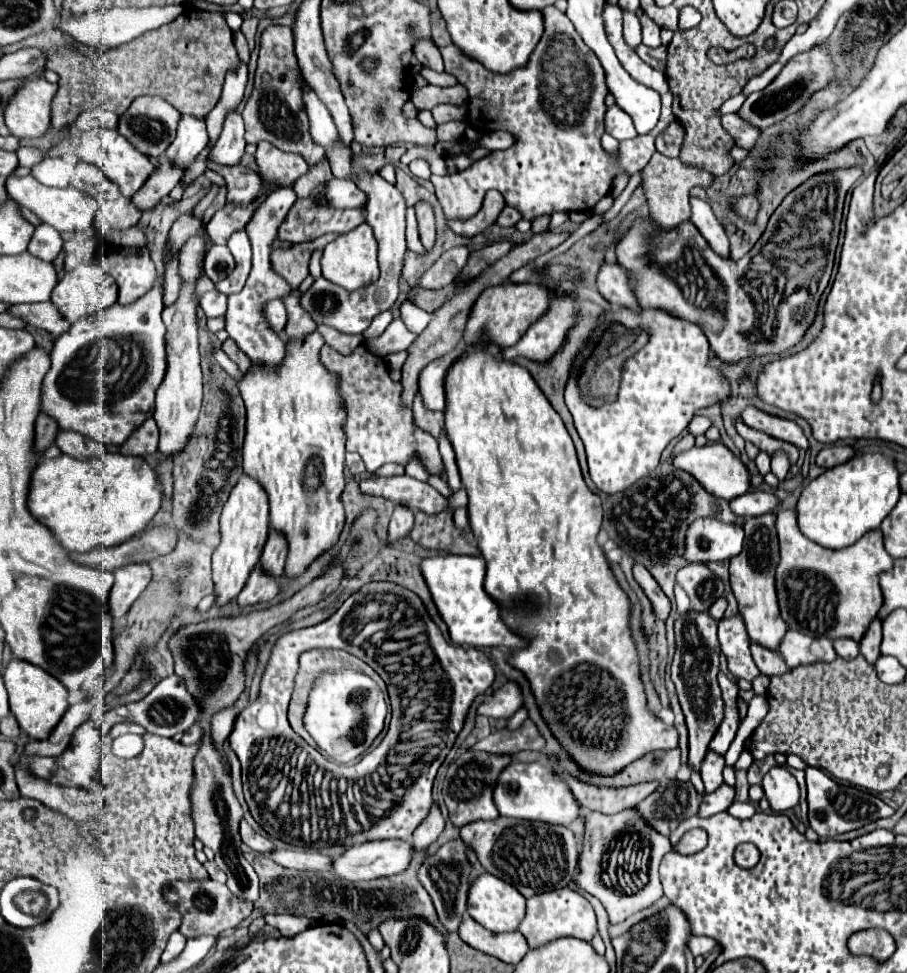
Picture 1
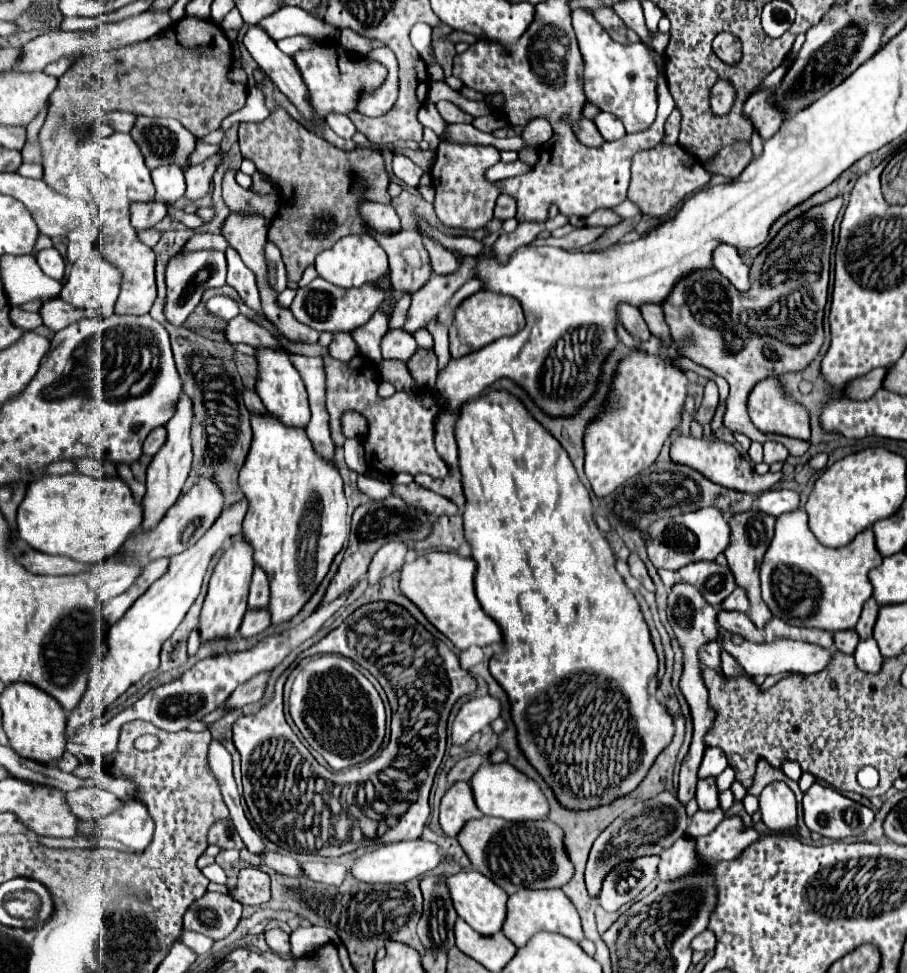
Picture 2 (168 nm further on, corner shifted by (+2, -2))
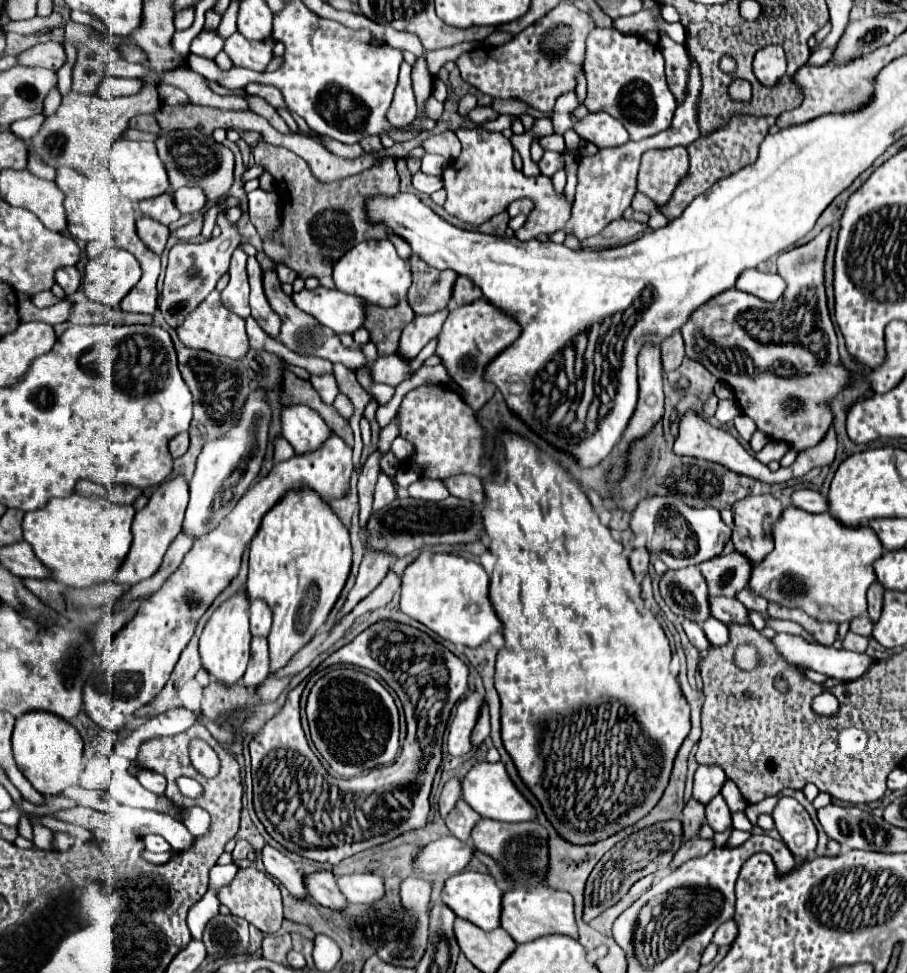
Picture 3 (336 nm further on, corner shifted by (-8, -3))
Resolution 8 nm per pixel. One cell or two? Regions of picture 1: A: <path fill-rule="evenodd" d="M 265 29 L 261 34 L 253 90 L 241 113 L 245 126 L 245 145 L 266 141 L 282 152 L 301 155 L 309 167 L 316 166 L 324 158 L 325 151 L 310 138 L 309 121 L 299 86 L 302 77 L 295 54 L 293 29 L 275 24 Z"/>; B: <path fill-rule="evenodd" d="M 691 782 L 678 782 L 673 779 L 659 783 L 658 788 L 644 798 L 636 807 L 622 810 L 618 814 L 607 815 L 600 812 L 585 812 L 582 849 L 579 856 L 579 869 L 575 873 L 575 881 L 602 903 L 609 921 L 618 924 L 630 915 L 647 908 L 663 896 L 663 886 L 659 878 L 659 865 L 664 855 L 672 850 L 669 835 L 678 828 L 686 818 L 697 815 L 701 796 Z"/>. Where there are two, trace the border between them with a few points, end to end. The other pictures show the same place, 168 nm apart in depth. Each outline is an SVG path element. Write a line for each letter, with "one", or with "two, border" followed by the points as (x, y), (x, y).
A: one
B: two, border (634, 809), (650, 826), (668, 837)

